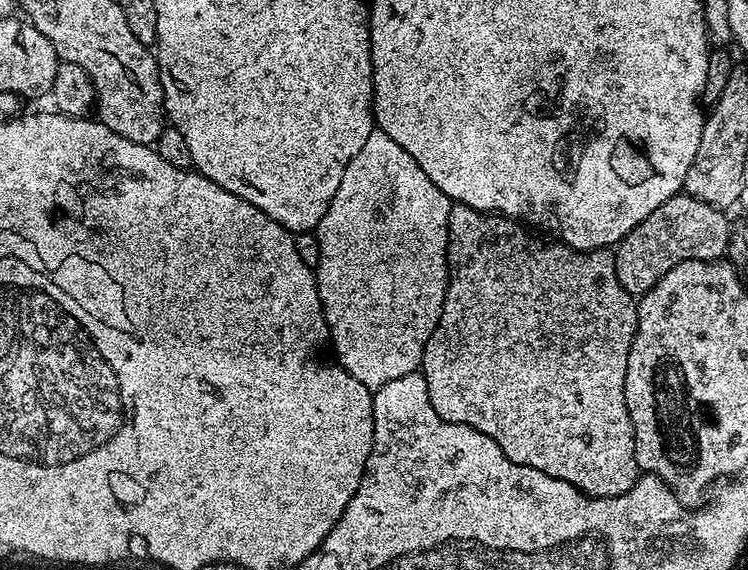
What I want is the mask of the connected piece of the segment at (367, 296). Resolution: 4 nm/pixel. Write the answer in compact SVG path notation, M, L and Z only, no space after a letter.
M374 130L370 138L366 138L366 146L362 146L362 150L358 150L358 154L350 158L346 174L342 174L342 182L338 182L338 194L334 194L322 222L314 229L320 251L314 271L328 327L331 351L336 363L350 374L354 374L354 378L358 378L358 382L362 382L368 388L375 390L386 386L386 382L394 382L394 378L402 378L402 374L417 371L424 363L426 342L430 342L430 334L434 334L438 326L444 295L448 289L448 223L452 206L453 201L449 200L446 194L442 194L442 190L438 190L438 186L430 182L430 178L426 178L422 166L418 166L418 162L414 162L414 158L410 158L410 154L406 154L406 150L402 150L402 146L398 146L398 142L390 138L390 134Z

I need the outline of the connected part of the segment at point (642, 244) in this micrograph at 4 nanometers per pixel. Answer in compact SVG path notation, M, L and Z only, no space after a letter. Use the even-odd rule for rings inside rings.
M677 194L666 202L662 202L662 206L658 206L658 210L646 214L646 218L642 218L642 222L638 222L638 226L634 226L634 230L630 230L630 234L626 234L619 244L615 245L614 255L618 282L622 282L624 289L634 298L639 298L646 295L656 285L662 278L662 274L670 274L670 270L674 270L674 266L678 266L682 262L720 260L727 253L730 231L730 223L728 224L728 220L724 216L727 215L721 209L687 194Z

